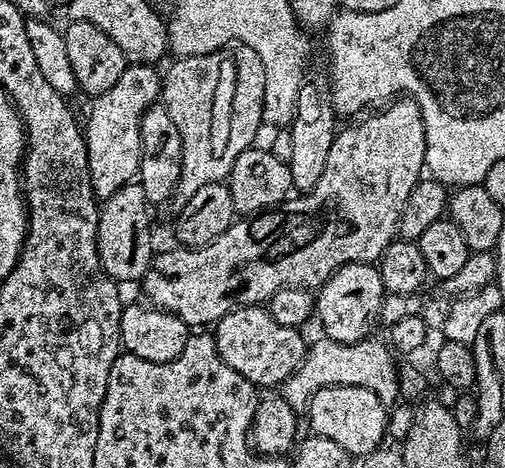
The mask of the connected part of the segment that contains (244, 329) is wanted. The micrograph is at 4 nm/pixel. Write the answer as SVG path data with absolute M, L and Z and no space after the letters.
M264 306L235 308L214 325L216 349L222 362L226 362L230 370L238 370L242 378L246 378L260 390L280 386L303 364L306 343L304 344L300 334L297 329L274 322Z

